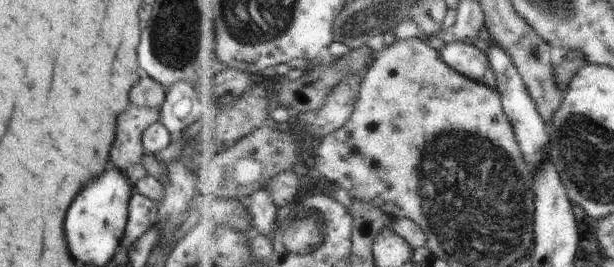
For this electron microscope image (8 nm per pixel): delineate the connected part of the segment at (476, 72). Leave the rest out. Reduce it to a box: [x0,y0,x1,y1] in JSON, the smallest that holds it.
[440,40,498,86]

